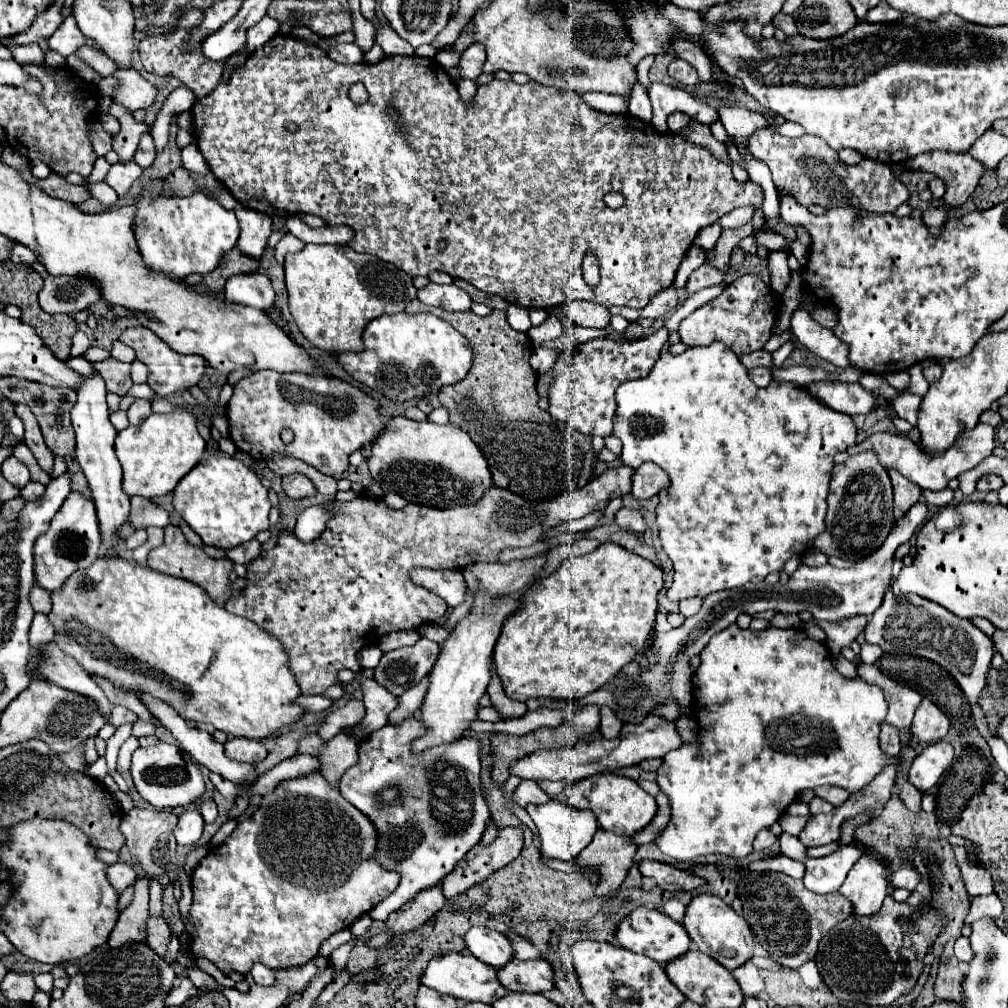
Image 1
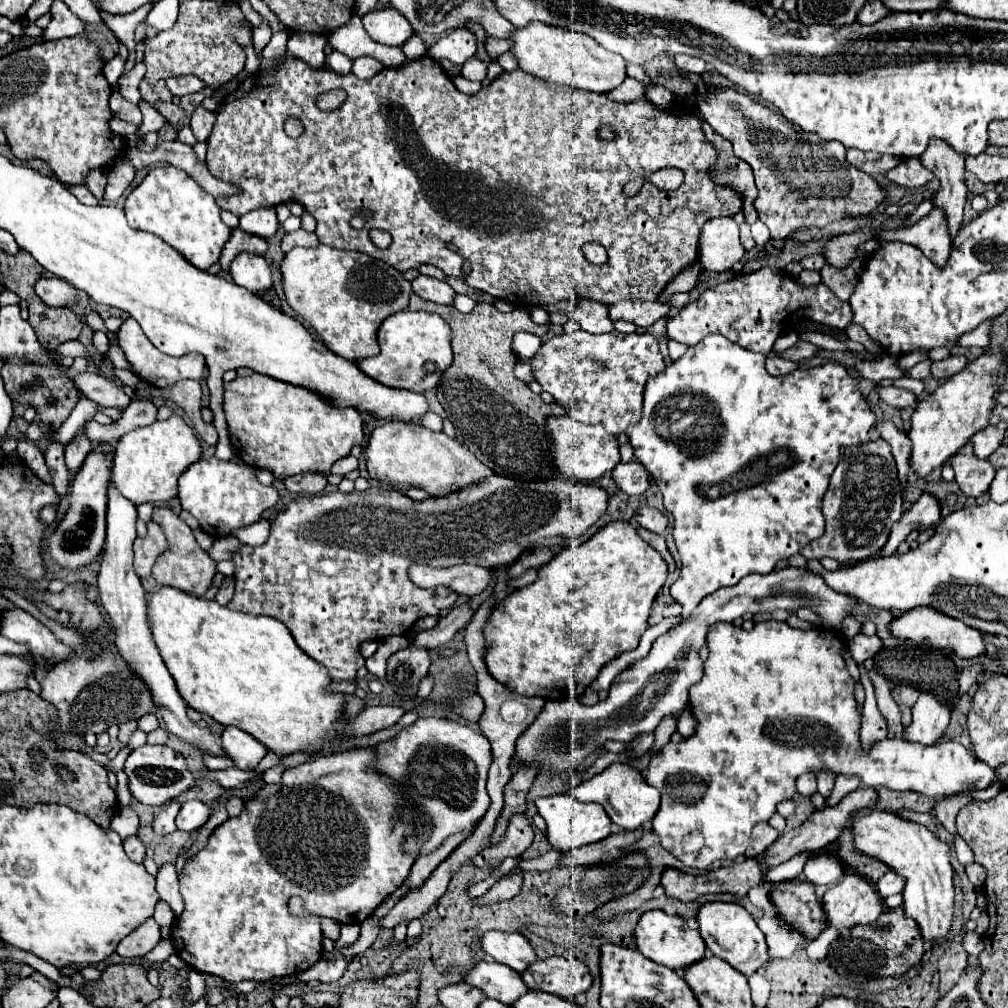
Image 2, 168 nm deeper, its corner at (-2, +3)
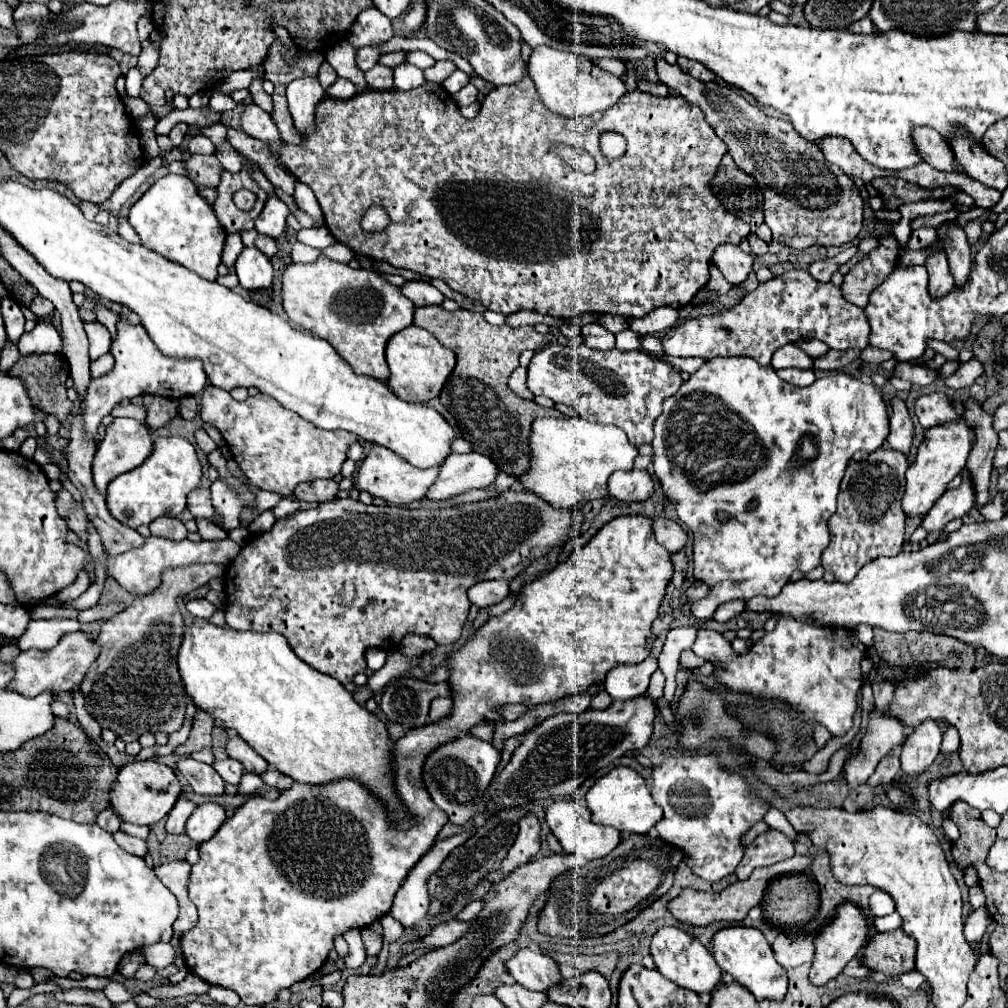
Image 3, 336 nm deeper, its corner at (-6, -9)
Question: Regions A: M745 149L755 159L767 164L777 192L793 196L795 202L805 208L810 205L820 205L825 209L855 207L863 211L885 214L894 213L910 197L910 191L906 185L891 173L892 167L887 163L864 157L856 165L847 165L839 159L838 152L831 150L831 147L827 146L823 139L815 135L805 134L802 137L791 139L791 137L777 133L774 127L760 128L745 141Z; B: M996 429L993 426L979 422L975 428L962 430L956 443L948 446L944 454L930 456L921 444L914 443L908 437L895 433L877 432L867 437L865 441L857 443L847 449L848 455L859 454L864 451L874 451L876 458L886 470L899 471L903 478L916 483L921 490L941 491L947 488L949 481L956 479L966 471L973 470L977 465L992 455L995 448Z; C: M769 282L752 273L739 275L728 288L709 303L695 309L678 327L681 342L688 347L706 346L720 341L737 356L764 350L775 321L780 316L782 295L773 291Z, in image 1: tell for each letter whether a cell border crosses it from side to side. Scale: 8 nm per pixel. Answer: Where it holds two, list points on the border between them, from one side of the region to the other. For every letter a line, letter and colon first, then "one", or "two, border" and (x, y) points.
A: one
B: one
C: one

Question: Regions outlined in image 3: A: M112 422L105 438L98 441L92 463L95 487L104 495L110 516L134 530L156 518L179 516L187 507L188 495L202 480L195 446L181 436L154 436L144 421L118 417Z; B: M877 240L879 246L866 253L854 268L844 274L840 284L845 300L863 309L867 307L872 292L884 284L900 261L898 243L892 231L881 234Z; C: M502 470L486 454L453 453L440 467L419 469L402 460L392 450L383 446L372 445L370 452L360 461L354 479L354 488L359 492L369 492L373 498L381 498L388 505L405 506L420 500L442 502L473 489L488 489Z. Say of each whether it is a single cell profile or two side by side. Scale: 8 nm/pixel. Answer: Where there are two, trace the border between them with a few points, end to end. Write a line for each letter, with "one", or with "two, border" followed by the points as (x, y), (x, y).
A: two, border (154, 436), (153, 449), (149, 456), (136, 467), (117, 475), (106, 486), (105, 495)
B: one
C: two, border (440, 467), (432, 482), (424, 497)

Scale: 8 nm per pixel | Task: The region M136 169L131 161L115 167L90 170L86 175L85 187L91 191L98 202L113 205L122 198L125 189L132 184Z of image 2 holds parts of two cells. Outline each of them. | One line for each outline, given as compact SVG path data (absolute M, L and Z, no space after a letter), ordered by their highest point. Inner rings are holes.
M131 161L108 168L107 185L105 185L103 202L116 205L122 198L125 189L132 184L136 169Z
M108 168L90 170L86 175L85 187L91 191L98 202L103 202L105 185L107 185Z

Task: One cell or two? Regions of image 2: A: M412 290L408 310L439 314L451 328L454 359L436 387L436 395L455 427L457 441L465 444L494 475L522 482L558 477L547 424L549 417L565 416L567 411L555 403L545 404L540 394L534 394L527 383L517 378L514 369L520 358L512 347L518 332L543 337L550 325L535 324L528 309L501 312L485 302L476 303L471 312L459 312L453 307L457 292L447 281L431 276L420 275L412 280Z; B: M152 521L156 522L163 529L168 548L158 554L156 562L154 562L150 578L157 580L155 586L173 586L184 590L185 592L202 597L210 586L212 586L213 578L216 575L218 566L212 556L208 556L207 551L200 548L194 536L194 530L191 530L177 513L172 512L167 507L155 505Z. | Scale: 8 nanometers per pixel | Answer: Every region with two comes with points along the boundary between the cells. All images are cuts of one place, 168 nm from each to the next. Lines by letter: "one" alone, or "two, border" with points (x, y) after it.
A: two, border (413, 293), (416, 293), (425, 300), (452, 306)
B: one

